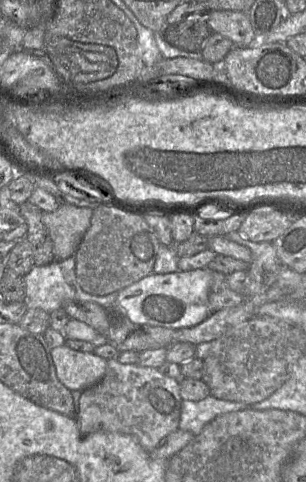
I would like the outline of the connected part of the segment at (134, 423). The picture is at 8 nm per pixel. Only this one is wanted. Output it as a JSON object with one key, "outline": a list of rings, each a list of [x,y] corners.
{"outline":[[[112,358],[107,360],[104,377],[97,384],[82,391],[76,421],[83,434],[113,432],[130,435],[149,452],[165,437],[179,429],[182,401],[179,380],[162,374],[158,368],[123,364]]]}

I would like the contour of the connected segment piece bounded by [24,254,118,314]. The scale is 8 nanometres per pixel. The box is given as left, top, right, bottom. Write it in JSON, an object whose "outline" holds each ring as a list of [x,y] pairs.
{"outline":[[[75,254],[63,261],[53,261],[45,266],[34,266],[25,276],[24,283],[26,296],[24,303],[28,309],[41,309],[48,314],[63,308],[65,302],[88,301],[99,304],[101,307],[116,304],[118,292],[113,292],[105,296],[88,294],[81,289],[75,274],[76,259]]]}

